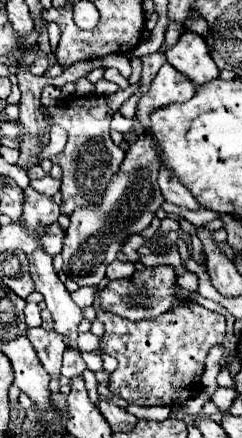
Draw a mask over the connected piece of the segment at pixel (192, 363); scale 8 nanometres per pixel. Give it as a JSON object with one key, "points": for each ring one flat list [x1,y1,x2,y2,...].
{"points":[[187,302,177,306,171,312,165,312,153,320,139,320,131,322,127,318,115,316,111,312,97,312,97,318,105,326,105,334,101,338,101,350,109,356,113,356,119,366,109,376,109,390,113,394,119,394,129,404,141,404,141,406,155,406,155,404,185,404,189,398,197,396,201,392,201,374,205,368,205,356,209,348,217,342,225,340,225,316,211,312,197,302]]}

